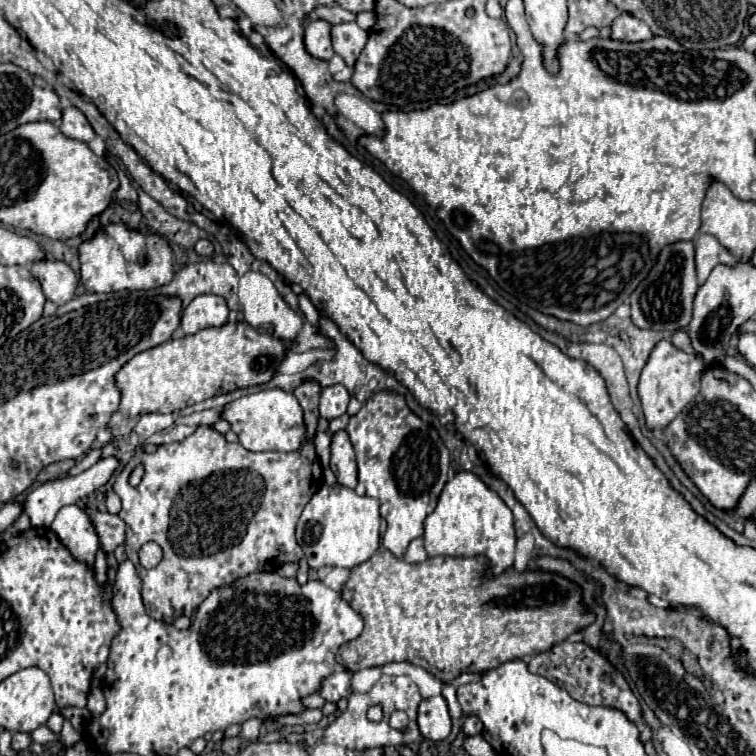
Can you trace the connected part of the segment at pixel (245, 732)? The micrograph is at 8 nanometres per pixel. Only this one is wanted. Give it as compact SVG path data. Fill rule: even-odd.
M251 718L247 720L242 725L242 730L240 732L240 737L247 739L251 742L255 742L260 733L261 722L256 718Z

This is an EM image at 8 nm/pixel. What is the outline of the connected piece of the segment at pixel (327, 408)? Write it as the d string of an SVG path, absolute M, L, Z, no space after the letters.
M334 384L322 390L320 396L320 416L326 420L334 420L346 412L350 402L350 394L342 384Z

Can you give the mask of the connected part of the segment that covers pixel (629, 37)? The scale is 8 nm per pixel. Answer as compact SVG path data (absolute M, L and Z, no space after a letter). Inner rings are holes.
M620 14L614 22L612 22L612 34L610 34L610 38L612 40L624 40L624 42L642 42L642 40L650 40L654 34L650 32L650 28L642 22L642 20L638 20L638 18L634 18L634 16L630 16L630 14Z

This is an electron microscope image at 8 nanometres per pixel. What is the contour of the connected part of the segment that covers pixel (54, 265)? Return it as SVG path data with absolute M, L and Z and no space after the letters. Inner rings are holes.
M50 258L42 262L34 262L30 266L30 272L42 284L44 296L52 300L56 306L70 302L72 296L76 294L78 276L74 274L74 270L68 264L60 260Z

